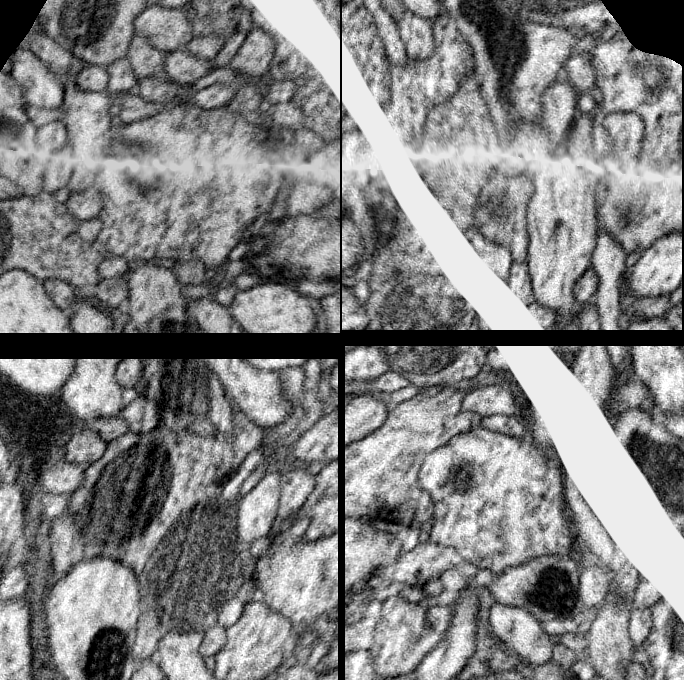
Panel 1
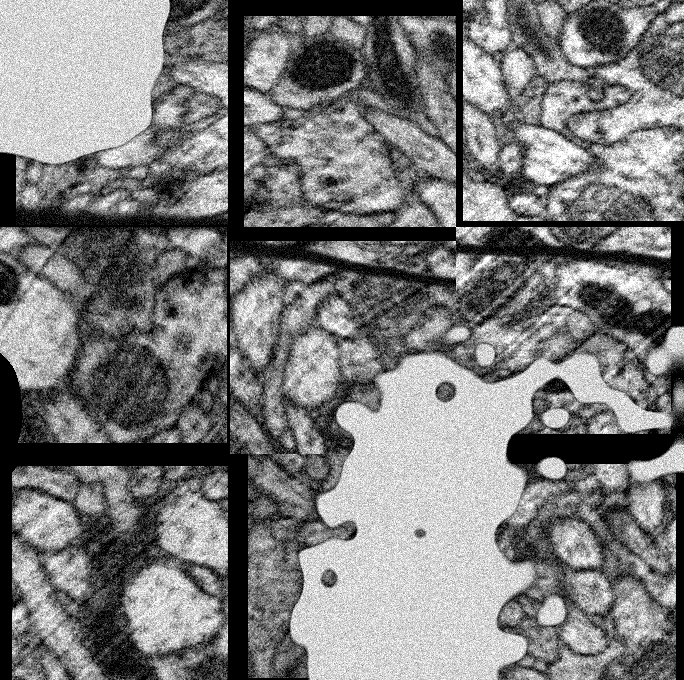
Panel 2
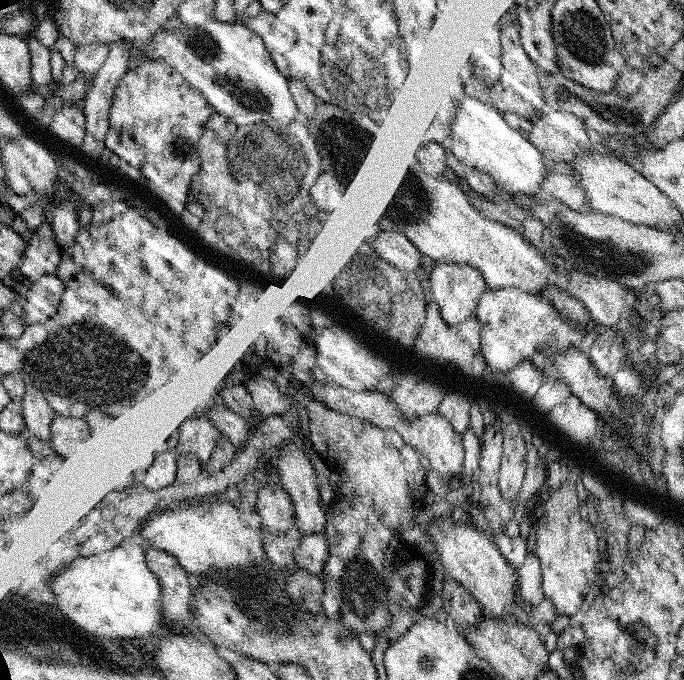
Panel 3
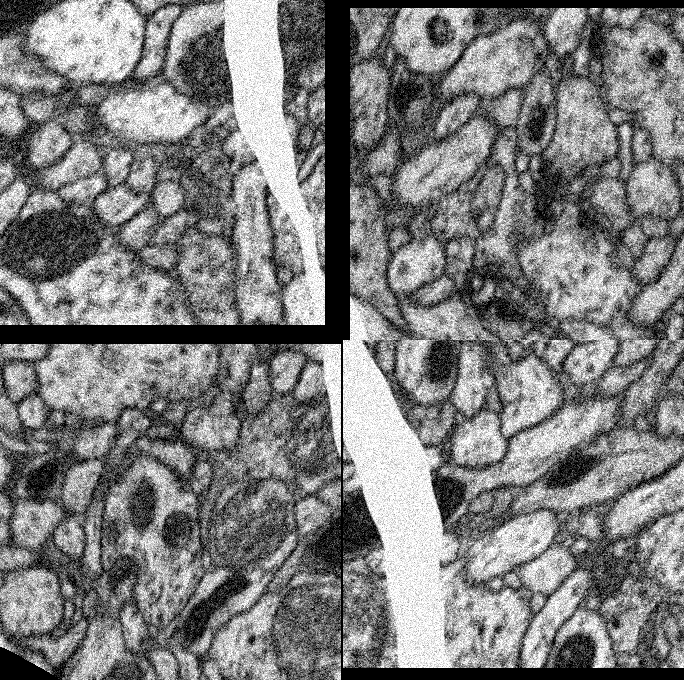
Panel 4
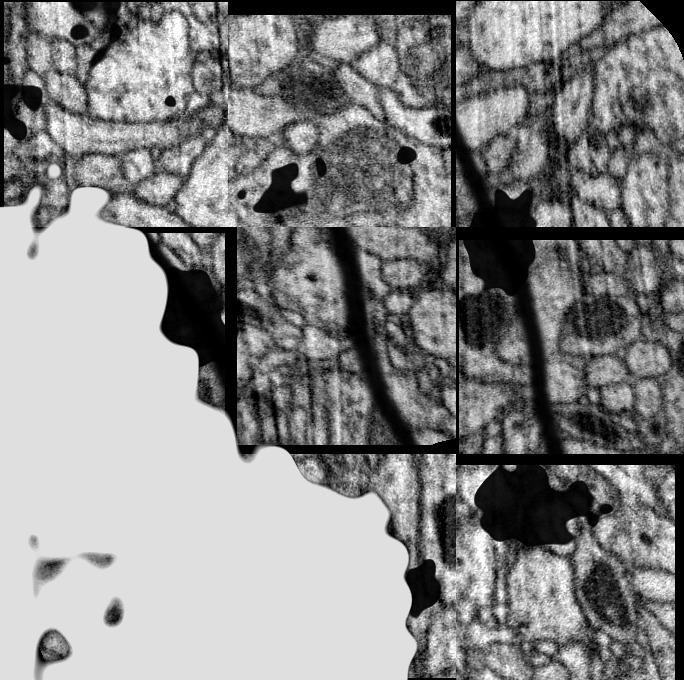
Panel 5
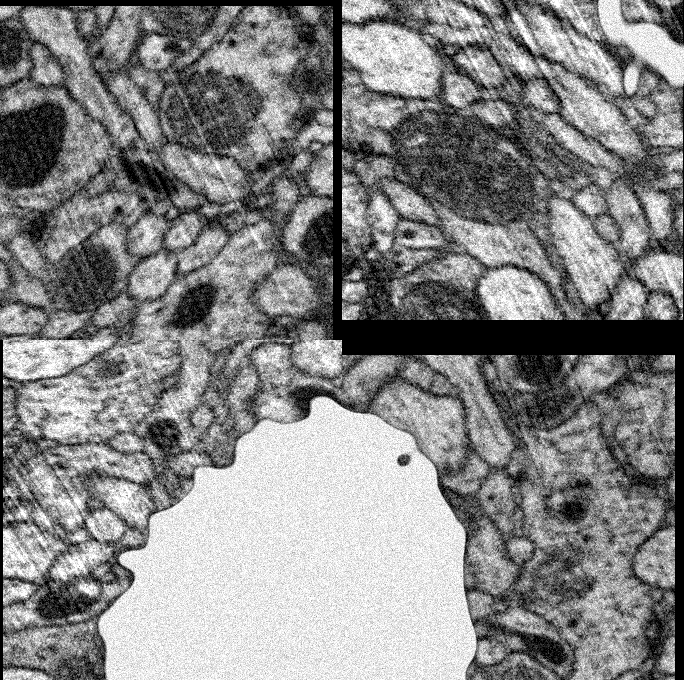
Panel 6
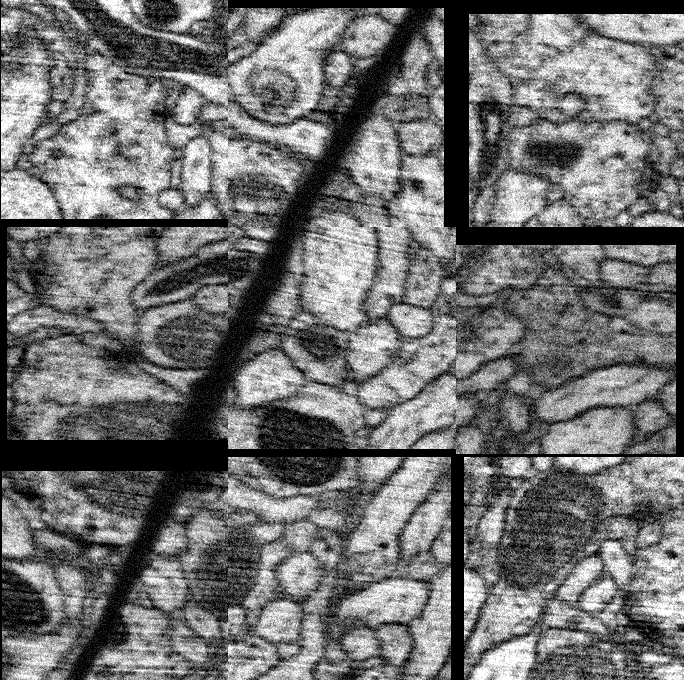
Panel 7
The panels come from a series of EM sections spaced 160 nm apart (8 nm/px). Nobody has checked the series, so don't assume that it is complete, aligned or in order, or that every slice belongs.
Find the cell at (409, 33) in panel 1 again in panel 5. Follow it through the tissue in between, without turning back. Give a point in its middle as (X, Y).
(402, 272)

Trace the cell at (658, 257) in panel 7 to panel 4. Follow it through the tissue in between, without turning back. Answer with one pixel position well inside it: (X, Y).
(585, 135)

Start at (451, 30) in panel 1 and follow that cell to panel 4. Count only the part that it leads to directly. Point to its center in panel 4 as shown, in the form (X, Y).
(159, 526)

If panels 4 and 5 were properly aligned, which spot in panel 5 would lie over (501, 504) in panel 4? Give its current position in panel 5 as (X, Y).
(231, 101)

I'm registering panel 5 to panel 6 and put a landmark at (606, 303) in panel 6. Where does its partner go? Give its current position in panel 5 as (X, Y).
(550, 101)

